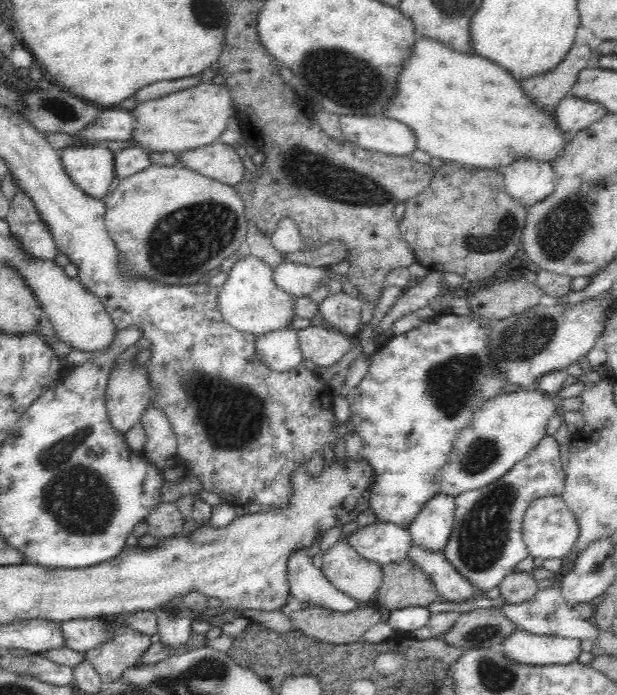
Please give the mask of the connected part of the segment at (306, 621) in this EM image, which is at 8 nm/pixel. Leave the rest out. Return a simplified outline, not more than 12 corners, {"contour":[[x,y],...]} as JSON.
{"contour":[[366,606],[350,612],[292,609],[292,628],[332,644],[350,644],[381,617]]}

